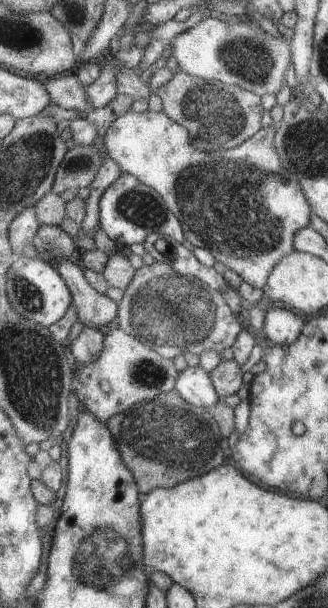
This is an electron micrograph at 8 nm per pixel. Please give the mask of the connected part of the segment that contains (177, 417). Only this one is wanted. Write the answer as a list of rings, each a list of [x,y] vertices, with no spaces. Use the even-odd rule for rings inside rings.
[[[177,389],[163,393],[153,400],[137,403],[124,413],[112,416],[106,424],[114,433],[124,463],[136,475],[141,496],[148,495],[156,488],[173,488],[192,478],[205,476],[225,464],[225,452],[219,440],[220,423],[210,409],[187,402]]]

